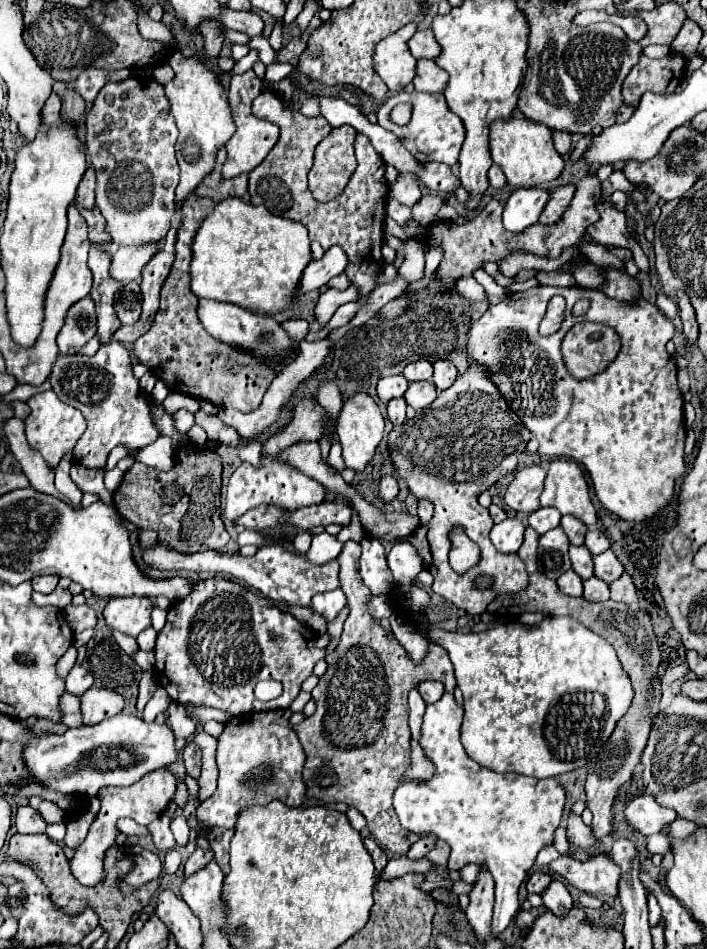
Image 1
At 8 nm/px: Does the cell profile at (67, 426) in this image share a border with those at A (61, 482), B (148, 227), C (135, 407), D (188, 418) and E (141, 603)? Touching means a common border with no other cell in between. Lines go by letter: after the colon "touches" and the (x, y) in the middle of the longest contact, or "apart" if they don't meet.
A: touches (62, 459)
B: apart
C: touches (74, 408)
D: apart
E: apart

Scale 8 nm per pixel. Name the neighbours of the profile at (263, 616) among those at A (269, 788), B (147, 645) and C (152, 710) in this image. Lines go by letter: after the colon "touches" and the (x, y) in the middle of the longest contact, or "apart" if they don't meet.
A: touches (260, 711)
B: touches (155, 642)
C: touches (166, 692)

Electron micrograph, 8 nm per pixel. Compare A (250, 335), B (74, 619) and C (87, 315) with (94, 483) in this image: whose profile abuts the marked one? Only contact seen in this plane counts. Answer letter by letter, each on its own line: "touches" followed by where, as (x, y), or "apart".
A: apart
B: apart
C: apart

